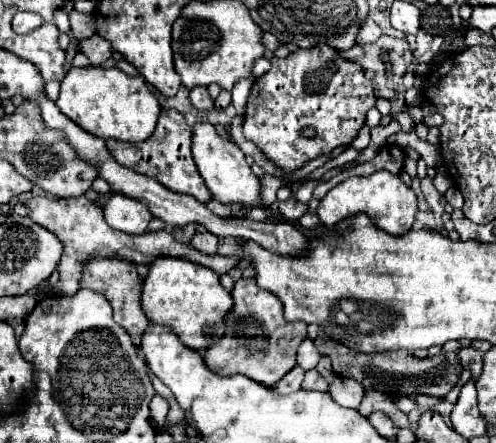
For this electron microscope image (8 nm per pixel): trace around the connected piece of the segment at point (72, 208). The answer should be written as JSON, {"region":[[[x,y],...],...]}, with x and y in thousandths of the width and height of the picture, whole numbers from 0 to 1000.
{"region":[[[67,442],[50,456],[58,474],[58,492],[99,524],[107,524],[123,551],[127,551],[127,573],[119,587],[119,637],[111,646],[111,659],[123,668],[143,668],[163,650],[163,605],[179,582],[240,582],[240,587],[260,587],[276,596],[300,600],[300,591],[313,578],[345,578],[345,582],[369,582],[405,600],[417,600],[433,609],[438,619],[454,619],[462,605],[470,605],[482,591],[482,578],[446,578],[446,573],[409,573],[377,551],[357,546],[345,528],[337,524],[292,524],[284,533],[236,524],[232,515],[220,515],[208,488],[208,470],[171,442],[155,447],[95,447],[95,442]]]}

